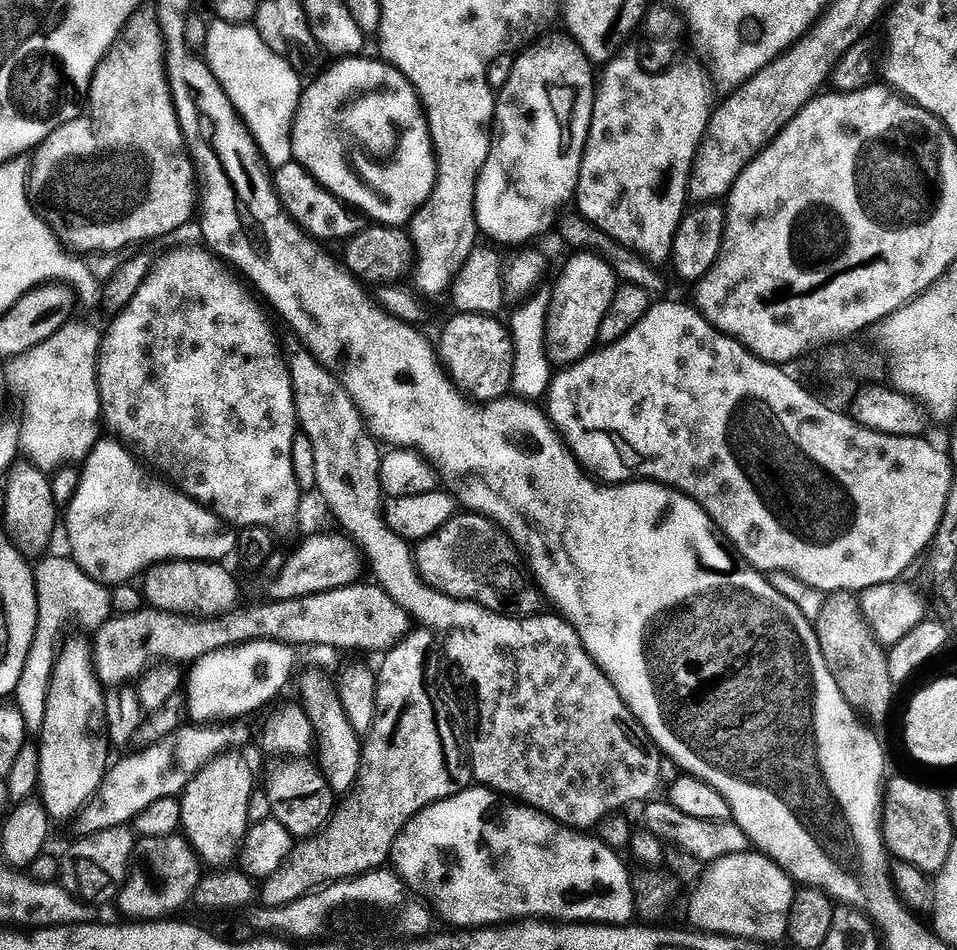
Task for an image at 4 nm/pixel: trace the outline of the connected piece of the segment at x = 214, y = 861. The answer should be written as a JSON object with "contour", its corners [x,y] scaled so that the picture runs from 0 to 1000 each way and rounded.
{"contour":[[[247,794],[229,795],[197,823],[190,835],[190,876],[201,894],[222,916],[238,916],[257,893],[263,859],[263,808]]]}

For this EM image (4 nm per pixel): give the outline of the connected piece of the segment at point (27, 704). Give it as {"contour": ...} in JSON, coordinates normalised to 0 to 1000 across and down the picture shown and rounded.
{"contour":[[[47,584],[34,599],[38,615],[38,627],[41,629],[41,659],[23,714],[15,729],[17,743],[21,746],[30,772],[40,775],[45,771],[47,755],[52,748],[50,733],[54,721],[54,711],[59,704],[60,666],[66,661],[69,653],[75,648],[82,651],[83,657],[94,665],[101,665],[108,657],[118,649],[116,622],[101,614],[72,584]]]}

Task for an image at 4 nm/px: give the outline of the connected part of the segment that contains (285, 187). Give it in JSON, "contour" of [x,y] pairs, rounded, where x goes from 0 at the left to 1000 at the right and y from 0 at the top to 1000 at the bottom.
{"contour":[[[306,171],[287,178],[286,193],[288,204],[293,208],[297,222],[327,253],[331,255],[340,255],[339,253],[363,255],[378,241],[377,228],[359,212],[354,211],[349,203],[335,196],[316,174]]]}

